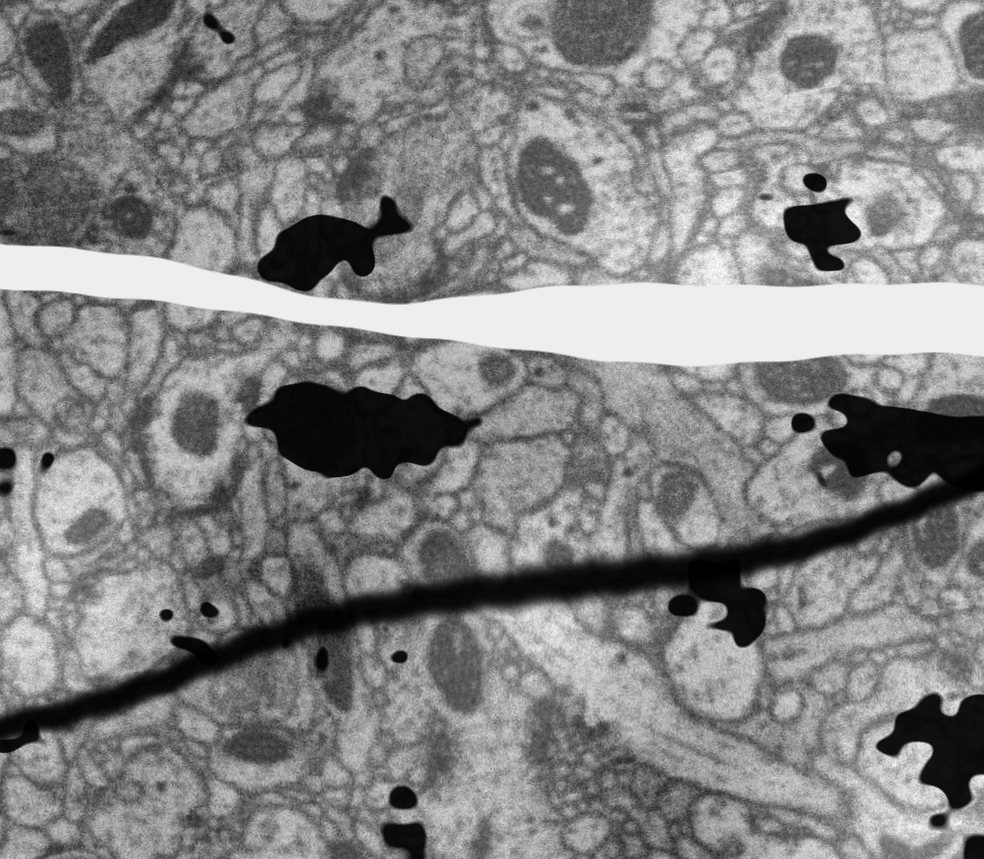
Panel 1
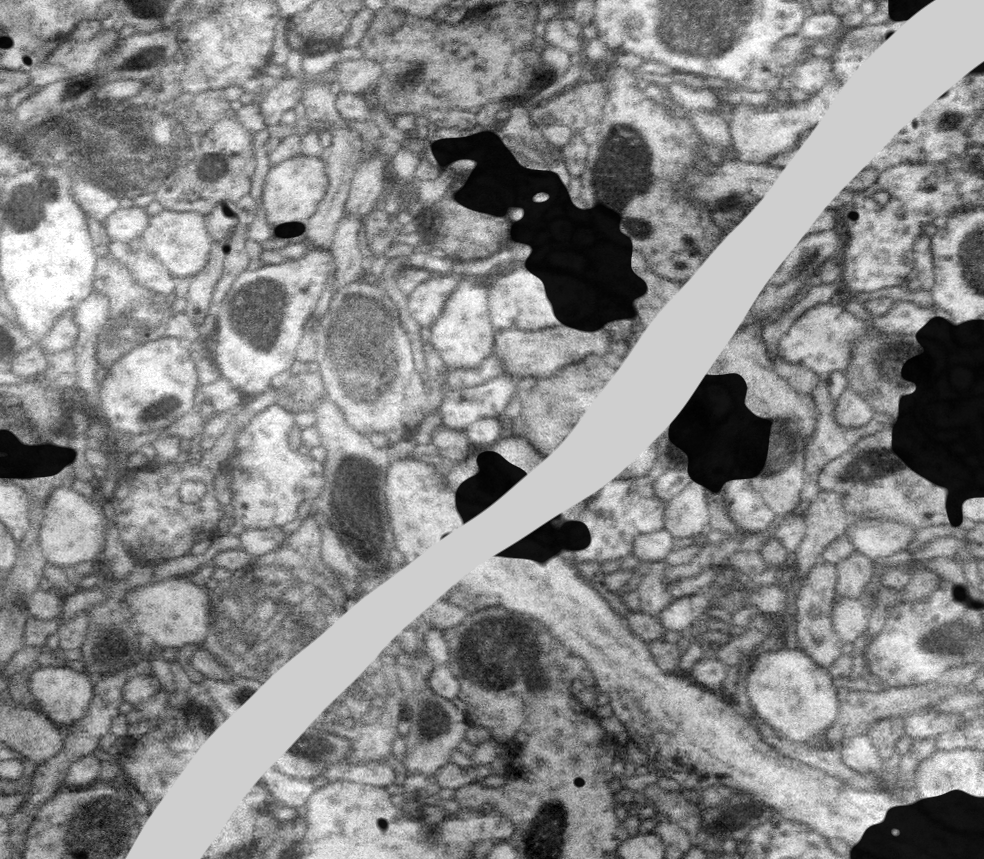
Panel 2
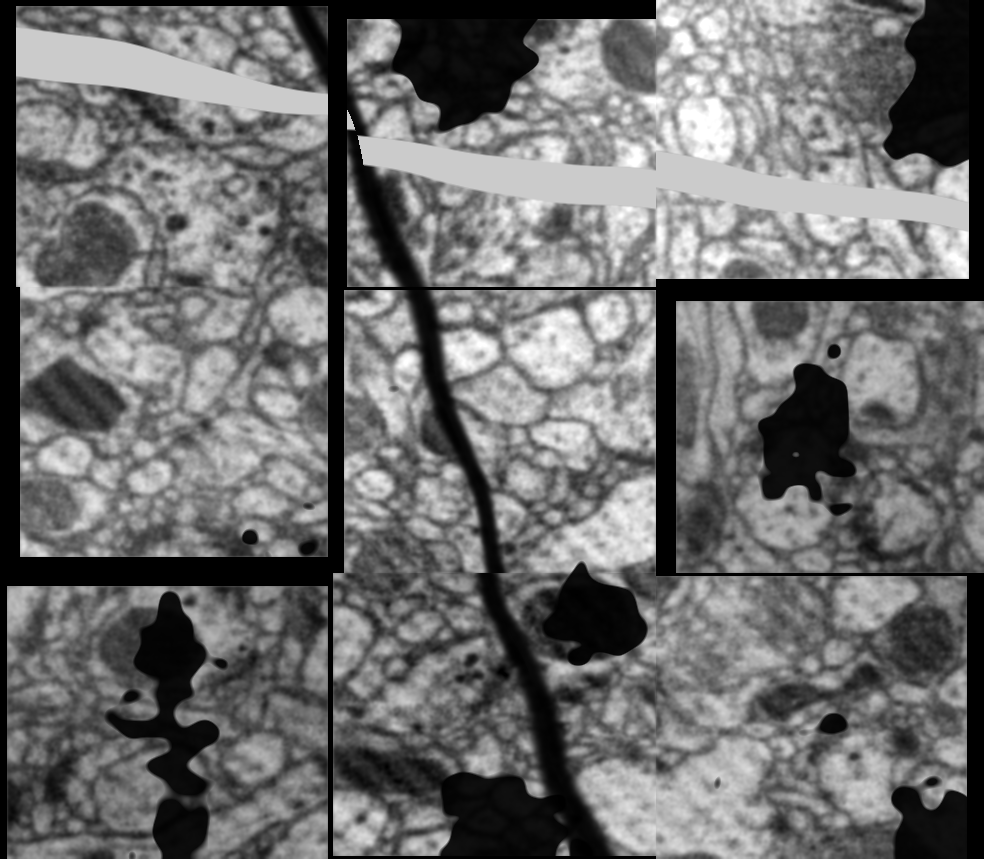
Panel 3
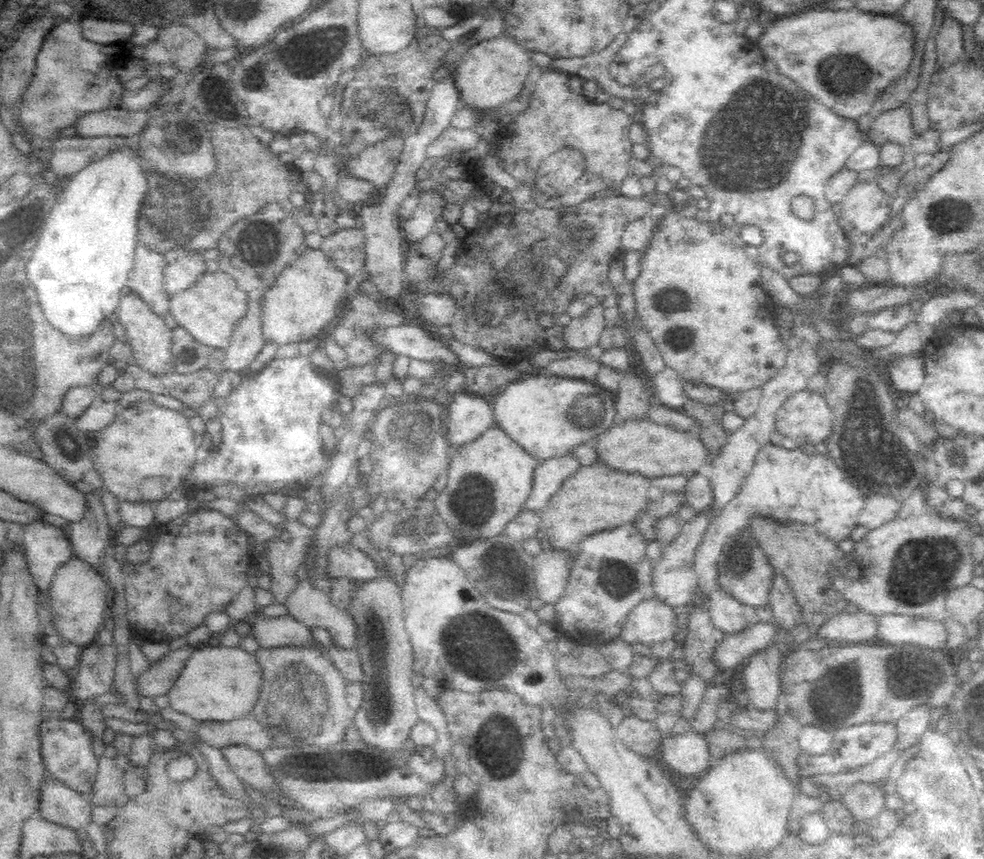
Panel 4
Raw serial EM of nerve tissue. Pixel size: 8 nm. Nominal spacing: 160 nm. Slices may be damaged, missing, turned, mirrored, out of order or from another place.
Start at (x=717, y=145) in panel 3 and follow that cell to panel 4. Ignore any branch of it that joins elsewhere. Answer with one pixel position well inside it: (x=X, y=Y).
(x=305, y=297)

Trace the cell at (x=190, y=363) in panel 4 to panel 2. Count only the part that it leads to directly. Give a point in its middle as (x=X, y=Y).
(x=147, y=270)

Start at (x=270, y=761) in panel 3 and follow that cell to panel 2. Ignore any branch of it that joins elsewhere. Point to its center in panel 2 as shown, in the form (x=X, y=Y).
(x=858, y=752)

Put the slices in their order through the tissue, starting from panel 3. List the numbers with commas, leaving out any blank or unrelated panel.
3, 2, 1, 4

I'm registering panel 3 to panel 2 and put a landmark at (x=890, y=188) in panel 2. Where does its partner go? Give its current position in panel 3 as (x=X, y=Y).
(x=208, y=175)

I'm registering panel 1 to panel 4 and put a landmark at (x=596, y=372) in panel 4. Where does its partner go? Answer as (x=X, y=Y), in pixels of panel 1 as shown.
(x=491, y=279)

